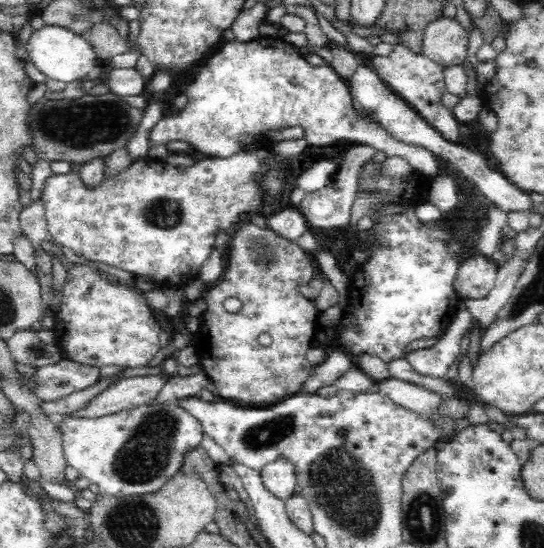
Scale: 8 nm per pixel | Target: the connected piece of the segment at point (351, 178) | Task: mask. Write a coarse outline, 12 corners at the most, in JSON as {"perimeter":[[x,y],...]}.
{"perimeter":[[351,144],[337,178],[306,194],[310,229],[349,223],[359,167],[372,146]]}

